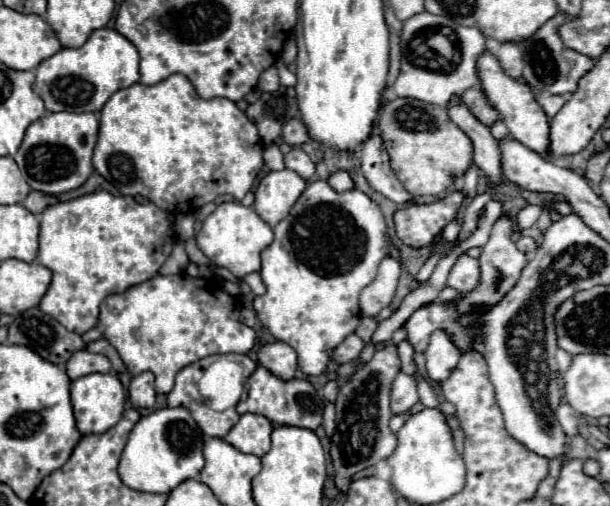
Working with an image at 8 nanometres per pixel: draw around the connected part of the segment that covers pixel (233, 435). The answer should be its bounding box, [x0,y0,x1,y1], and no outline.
[225,412,273,458]

